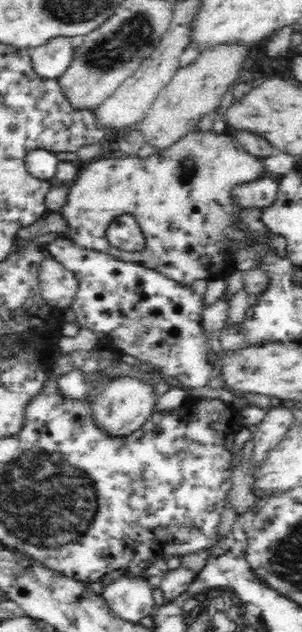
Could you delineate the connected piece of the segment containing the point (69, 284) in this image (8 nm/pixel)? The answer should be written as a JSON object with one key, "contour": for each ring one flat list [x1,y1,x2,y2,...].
{"contour":[[50,256,40,264,40,289,46,302,59,309,72,307,78,292,76,275]]}

